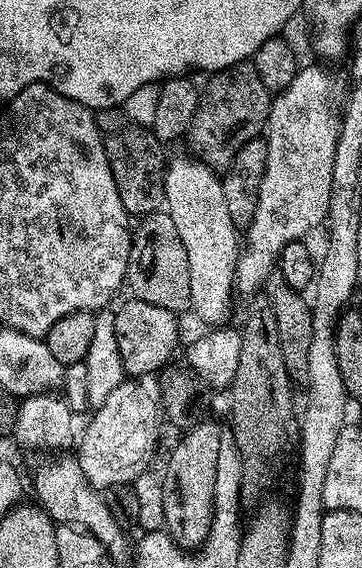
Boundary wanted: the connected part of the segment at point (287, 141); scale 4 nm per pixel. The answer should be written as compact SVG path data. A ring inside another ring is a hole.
M302 66L295 81L272 96L269 105L269 122L263 138L267 145L266 172L262 183L255 190L255 202L251 208L249 226L243 235L243 253L237 256L237 268L233 274L235 287L245 297L260 292L266 279L274 274L283 245L296 239L304 240L308 231L326 222L331 201L331 169L335 161L335 145L341 132L339 99L337 103L337 79L325 67Z

